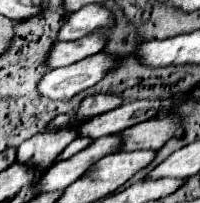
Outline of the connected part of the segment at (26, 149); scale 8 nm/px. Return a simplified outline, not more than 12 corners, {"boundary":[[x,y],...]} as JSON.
{"boundary":[[42,131],[18,147],[18,163],[48,167],[74,131]]}

